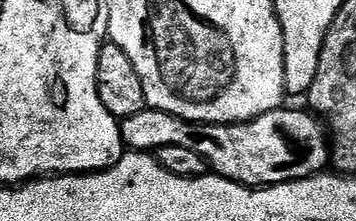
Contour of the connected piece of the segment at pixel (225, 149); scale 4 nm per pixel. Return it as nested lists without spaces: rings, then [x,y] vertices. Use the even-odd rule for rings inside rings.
[[[146,109],[135,113],[135,117],[120,120],[121,140],[126,148],[133,153],[156,153],[167,145],[183,145],[187,149],[195,149],[199,157],[205,162],[206,168],[214,175],[221,175],[240,183],[243,187],[274,187],[280,183],[294,183],[300,179],[309,179],[311,176],[326,170],[330,162],[329,148],[331,146],[327,131],[319,122],[316,115],[308,110],[285,111],[278,109],[271,113],[263,113],[250,123],[191,123],[172,115],[166,111]]]

